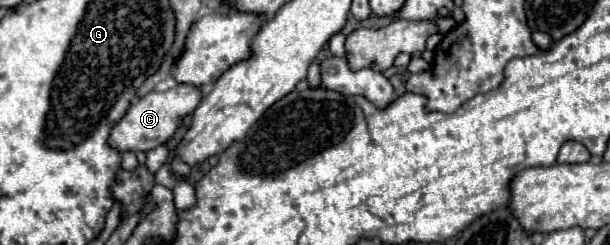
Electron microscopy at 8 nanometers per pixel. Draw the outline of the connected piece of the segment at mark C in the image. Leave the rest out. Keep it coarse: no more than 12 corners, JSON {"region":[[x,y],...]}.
{"region":[[177,85],[131,103],[111,127],[117,151],[167,143],[201,91]]}

